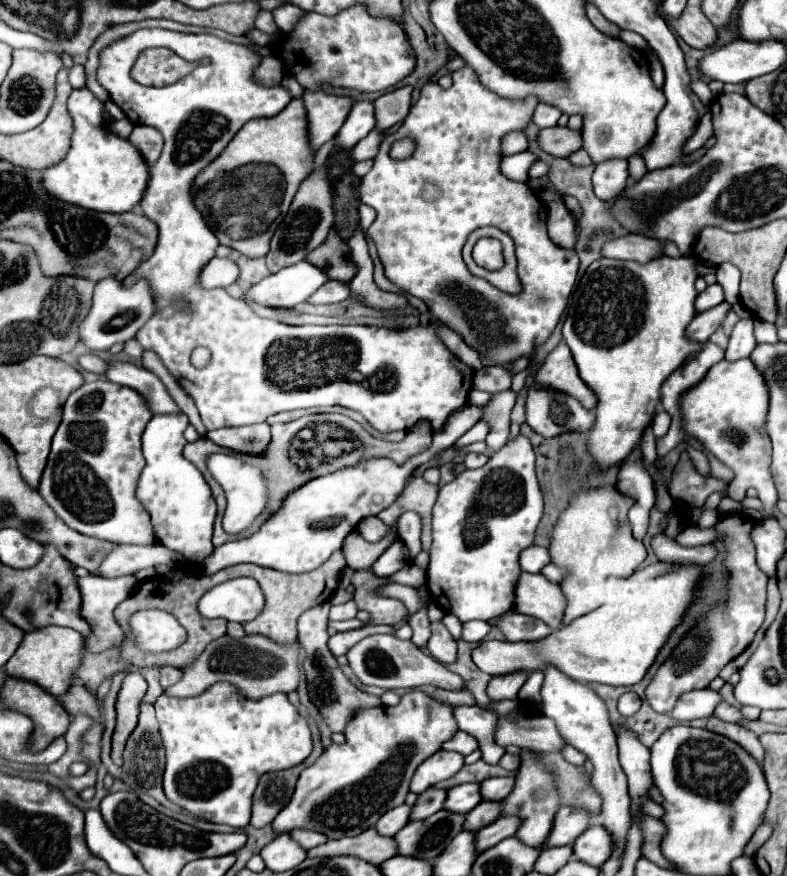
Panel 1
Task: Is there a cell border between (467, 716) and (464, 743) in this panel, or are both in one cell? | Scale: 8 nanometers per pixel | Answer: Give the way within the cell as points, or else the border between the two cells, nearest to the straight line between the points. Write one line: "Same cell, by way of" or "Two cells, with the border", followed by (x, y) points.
Two cells, with the border (459, 730), (465, 731), (466, 733), (473, 735), (480, 742), (479, 749)

